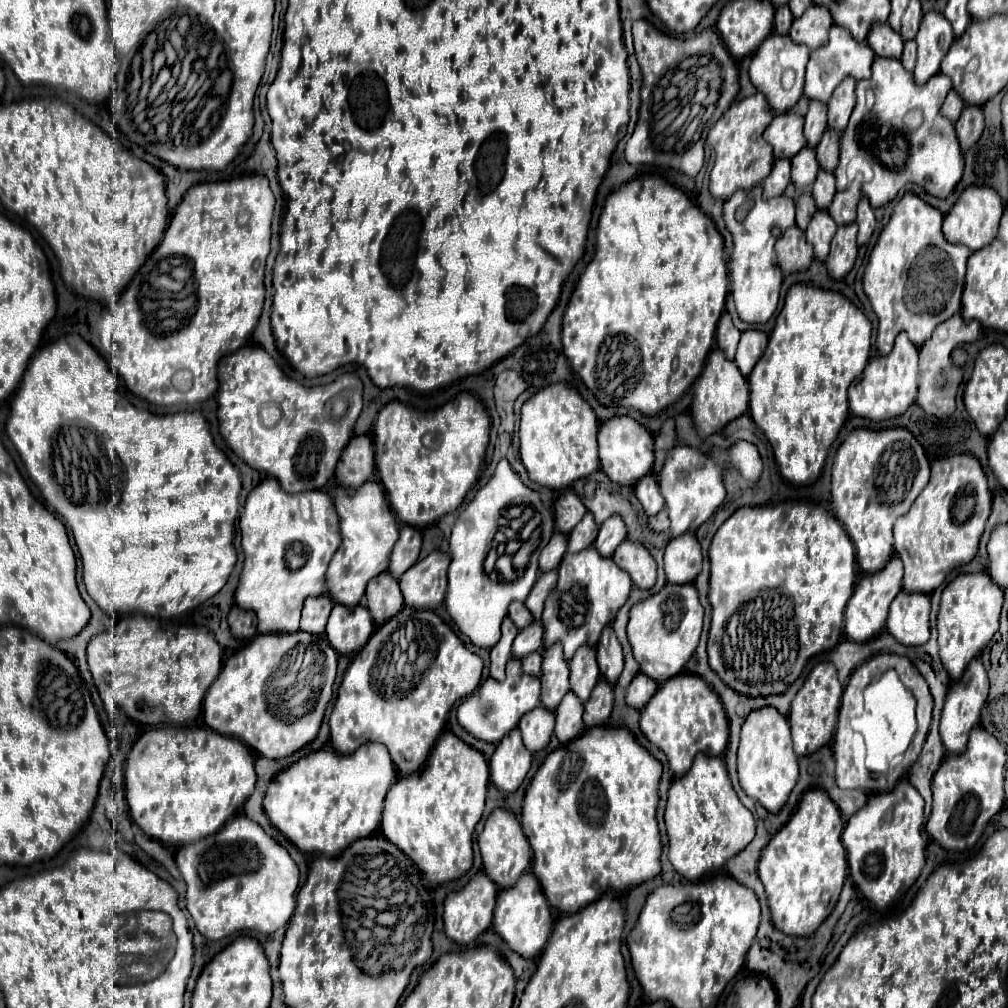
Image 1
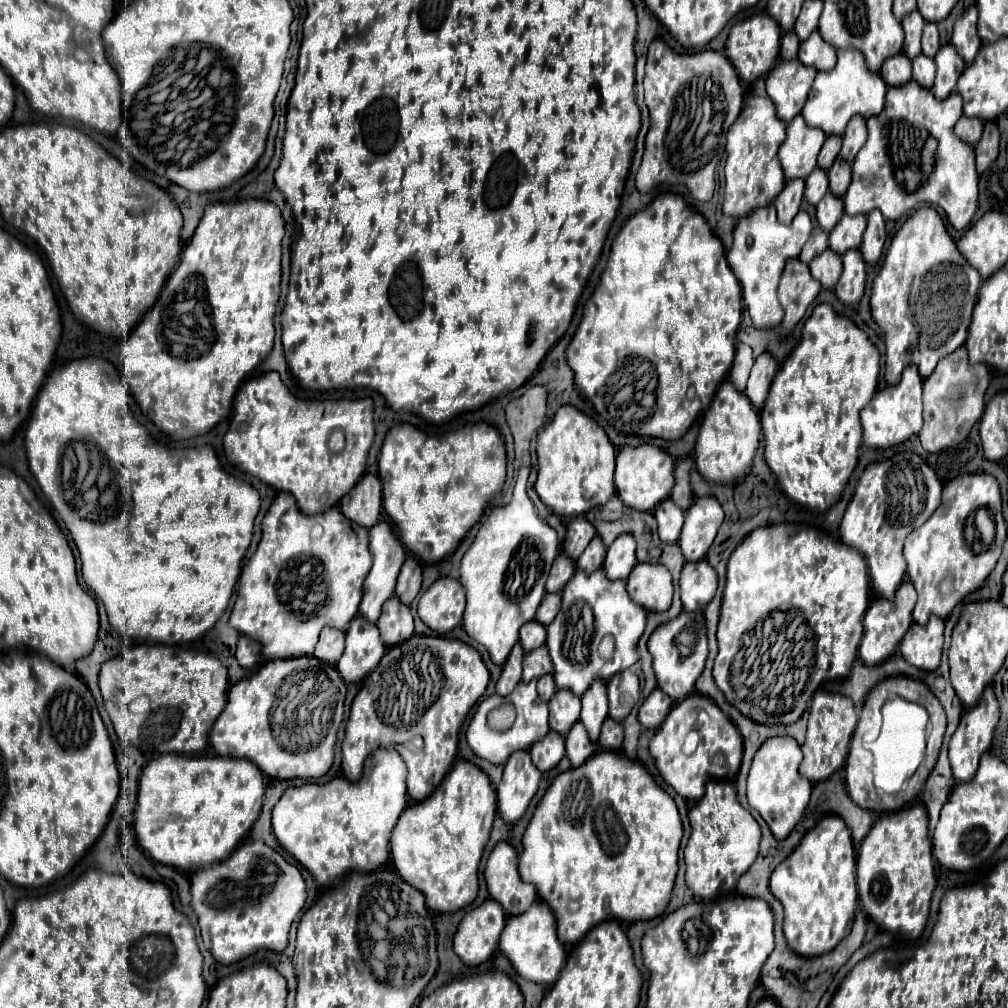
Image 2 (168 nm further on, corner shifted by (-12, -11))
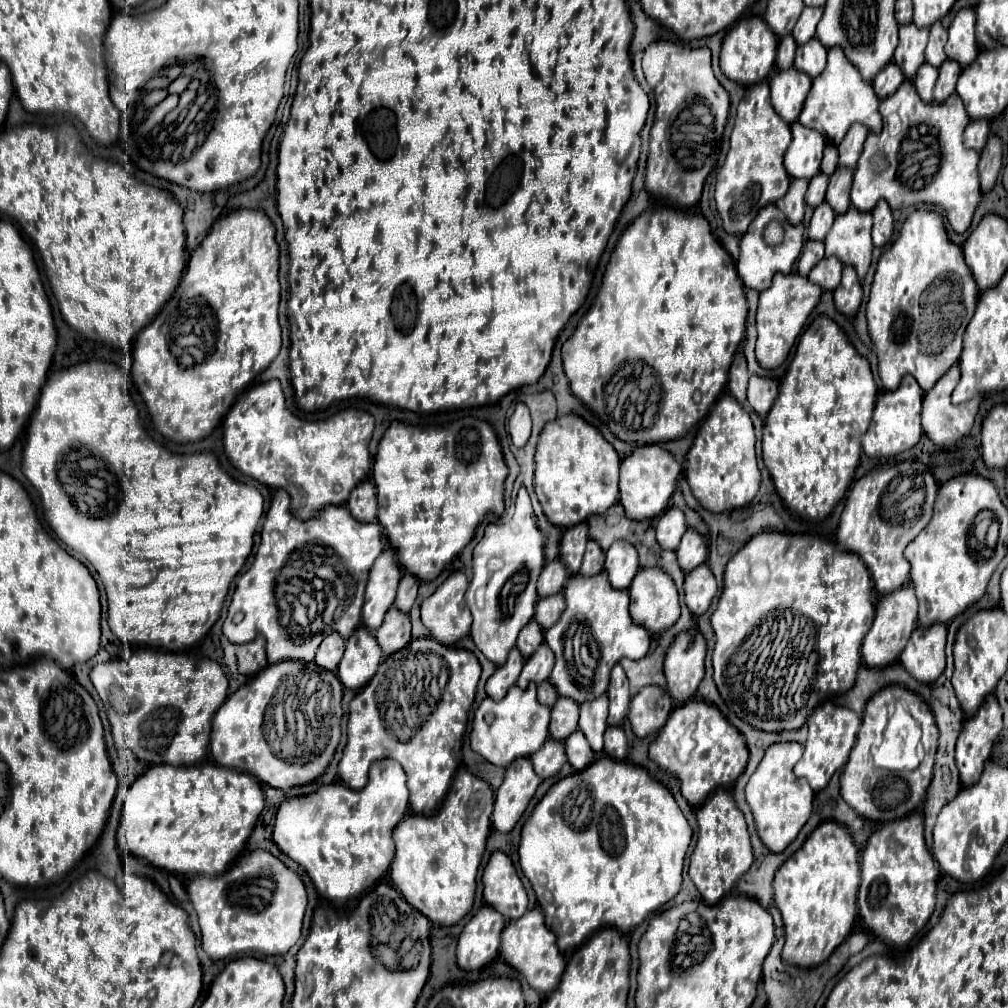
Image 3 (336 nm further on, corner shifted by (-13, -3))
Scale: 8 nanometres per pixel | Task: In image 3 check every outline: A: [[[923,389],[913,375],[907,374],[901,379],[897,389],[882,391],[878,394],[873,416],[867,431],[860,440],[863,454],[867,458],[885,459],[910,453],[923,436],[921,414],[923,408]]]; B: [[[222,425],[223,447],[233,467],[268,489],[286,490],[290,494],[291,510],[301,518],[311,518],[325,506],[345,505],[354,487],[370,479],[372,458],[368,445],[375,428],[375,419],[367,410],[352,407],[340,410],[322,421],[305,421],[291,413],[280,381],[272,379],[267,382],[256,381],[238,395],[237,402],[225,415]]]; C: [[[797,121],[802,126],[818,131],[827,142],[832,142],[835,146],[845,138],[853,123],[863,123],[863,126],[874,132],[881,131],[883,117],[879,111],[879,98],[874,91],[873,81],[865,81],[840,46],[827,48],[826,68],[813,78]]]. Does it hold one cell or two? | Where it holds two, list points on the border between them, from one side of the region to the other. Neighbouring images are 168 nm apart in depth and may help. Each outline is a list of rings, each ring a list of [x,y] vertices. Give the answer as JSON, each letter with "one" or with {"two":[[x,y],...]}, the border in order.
{"A":"one","B":"one","C":"one"}

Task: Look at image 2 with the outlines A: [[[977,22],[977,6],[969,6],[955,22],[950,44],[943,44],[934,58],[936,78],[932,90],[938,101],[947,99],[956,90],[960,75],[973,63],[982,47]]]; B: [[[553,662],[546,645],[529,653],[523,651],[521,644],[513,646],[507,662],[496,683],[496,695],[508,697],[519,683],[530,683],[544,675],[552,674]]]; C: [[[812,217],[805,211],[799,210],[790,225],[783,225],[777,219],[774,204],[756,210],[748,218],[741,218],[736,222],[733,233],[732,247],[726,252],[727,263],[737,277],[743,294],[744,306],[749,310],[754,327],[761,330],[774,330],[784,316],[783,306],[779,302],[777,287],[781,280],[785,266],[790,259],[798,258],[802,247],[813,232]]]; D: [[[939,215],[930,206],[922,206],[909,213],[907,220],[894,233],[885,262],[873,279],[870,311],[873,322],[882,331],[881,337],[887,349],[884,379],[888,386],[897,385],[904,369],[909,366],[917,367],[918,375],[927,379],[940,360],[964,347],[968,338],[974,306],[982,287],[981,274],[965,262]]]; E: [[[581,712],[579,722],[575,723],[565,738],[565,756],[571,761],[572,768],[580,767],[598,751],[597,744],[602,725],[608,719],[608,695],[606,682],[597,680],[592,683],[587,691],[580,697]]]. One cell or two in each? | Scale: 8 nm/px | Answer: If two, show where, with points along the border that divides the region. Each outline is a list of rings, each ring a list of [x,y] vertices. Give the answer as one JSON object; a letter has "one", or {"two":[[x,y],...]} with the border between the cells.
{"A":{"two":[[949,44],[957,54],[966,65]]},"B":{"two":[[526,653],[521,661],[521,681]]},"C":"one","D":"one","E":{"two":[[579,721],[588,737],[596,745]]}}

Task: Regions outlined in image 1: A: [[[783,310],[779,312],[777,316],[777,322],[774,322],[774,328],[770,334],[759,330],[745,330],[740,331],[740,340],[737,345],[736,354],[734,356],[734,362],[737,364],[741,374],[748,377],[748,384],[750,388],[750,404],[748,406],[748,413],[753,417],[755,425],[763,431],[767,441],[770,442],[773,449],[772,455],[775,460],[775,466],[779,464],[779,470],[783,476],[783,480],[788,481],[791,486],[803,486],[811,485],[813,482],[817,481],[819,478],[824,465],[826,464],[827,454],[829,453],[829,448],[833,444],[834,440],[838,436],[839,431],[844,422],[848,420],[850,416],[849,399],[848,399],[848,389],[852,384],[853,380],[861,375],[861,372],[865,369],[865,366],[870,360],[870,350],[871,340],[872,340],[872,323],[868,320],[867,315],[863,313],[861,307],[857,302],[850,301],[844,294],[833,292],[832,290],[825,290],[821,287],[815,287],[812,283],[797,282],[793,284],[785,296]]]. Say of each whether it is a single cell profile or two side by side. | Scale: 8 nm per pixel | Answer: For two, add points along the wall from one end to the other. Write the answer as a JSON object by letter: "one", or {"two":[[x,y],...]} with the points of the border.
{"A":{"two":[[769,334],[766,348],[753,365],[748,376]]}}

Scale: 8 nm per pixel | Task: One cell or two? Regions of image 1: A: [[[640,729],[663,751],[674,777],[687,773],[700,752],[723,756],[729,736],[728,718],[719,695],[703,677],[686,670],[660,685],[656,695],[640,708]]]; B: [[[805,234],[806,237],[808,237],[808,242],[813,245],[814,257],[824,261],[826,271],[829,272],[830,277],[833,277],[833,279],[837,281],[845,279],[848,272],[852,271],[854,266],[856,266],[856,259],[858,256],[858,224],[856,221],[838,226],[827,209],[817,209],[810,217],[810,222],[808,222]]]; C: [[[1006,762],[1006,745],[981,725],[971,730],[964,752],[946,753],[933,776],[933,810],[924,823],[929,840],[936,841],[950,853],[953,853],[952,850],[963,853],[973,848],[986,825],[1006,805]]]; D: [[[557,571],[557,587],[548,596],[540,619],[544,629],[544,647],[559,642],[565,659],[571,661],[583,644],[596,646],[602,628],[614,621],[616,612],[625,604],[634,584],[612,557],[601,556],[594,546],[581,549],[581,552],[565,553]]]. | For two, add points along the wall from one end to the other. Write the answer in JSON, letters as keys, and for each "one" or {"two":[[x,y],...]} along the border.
{"A":"one","B":{"two":[[838,226],[832,235],[829,250],[824,261]]},"C":"one","D":"one"}

